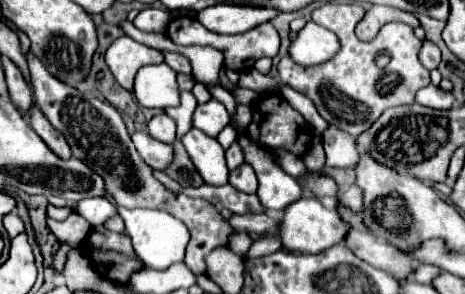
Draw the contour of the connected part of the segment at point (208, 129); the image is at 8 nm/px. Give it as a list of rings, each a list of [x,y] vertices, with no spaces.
[[[210,99],[208,103],[198,105],[194,111],[194,127],[202,129],[210,137],[218,137],[218,133],[228,123],[230,123],[230,115],[228,115],[226,107],[216,99]]]

